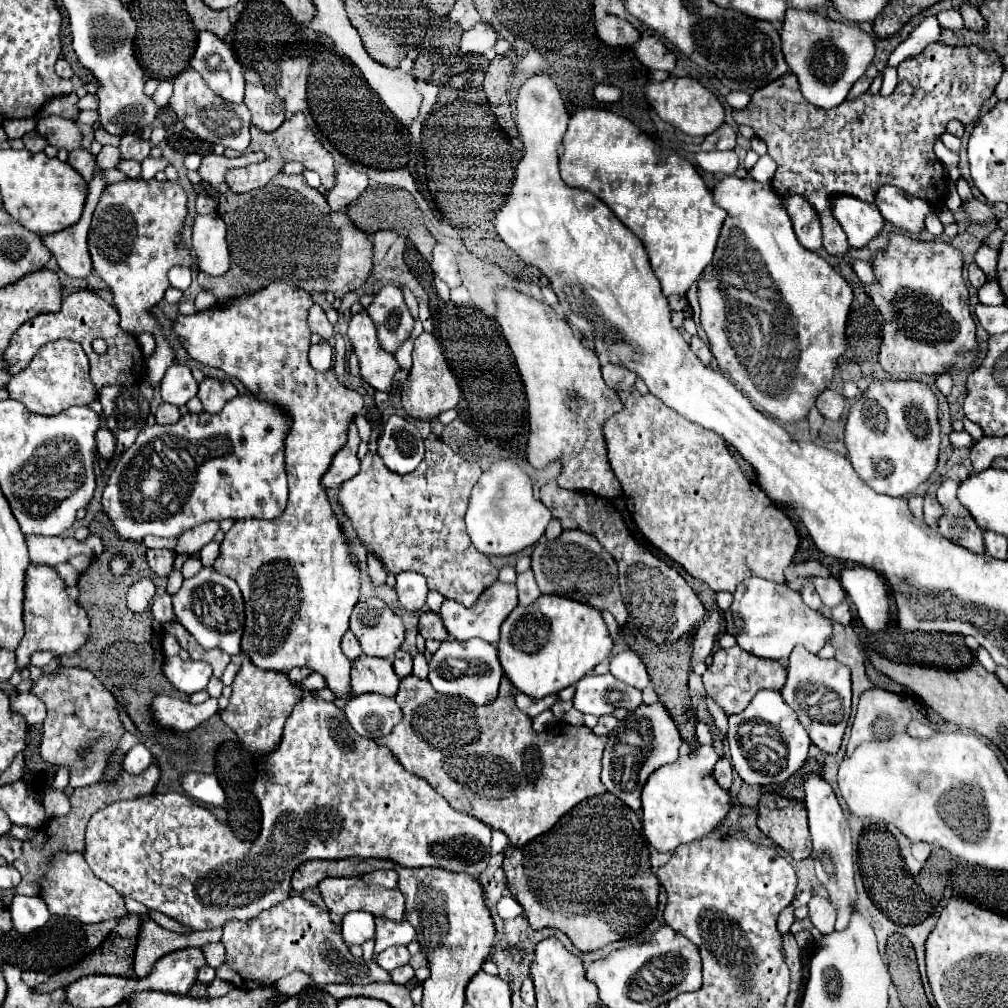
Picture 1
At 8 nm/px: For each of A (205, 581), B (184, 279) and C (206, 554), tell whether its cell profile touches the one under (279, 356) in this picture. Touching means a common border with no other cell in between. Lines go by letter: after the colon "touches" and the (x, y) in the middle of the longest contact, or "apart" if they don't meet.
A: touches (242, 598)
B: apart
C: touches (217, 554)

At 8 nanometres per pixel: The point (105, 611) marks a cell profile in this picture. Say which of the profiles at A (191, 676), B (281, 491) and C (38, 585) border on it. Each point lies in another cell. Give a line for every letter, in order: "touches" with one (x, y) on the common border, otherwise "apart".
A: touches (166, 677)
B: touches (116, 531)
C: touches (89, 630)

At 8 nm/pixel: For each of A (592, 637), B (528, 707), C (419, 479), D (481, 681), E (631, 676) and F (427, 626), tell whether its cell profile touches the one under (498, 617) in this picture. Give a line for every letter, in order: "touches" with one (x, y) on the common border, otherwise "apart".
A: touches (503, 622)
B: apart
C: touches (475, 600)
D: touches (473, 638)
E: apart
F: touches (443, 625)

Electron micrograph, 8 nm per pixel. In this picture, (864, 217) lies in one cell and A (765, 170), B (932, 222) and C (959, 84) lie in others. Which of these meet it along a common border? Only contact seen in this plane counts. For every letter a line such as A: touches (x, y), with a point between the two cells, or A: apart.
A: apart
B: apart
C: touches (835, 217)

